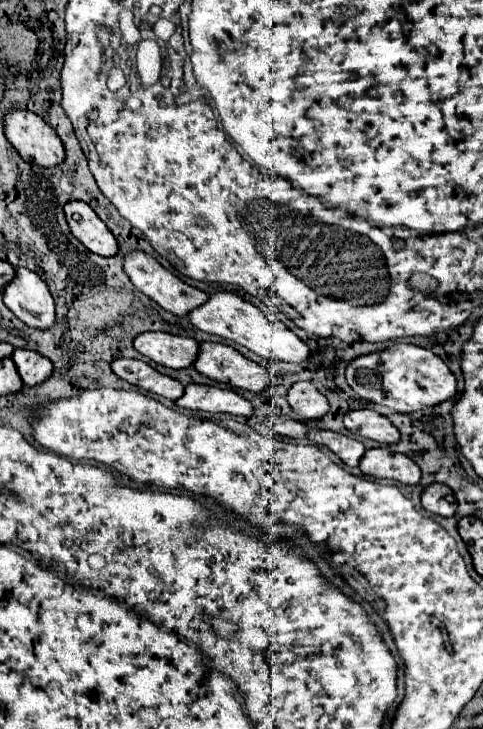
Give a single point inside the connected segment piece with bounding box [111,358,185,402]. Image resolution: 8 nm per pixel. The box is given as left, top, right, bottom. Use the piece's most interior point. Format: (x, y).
(140, 374)

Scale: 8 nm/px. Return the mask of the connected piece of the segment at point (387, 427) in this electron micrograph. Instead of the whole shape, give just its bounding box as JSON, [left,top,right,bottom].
[345,408,399,444]

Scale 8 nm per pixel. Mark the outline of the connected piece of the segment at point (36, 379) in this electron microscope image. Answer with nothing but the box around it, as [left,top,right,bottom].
[11,348,53,386]

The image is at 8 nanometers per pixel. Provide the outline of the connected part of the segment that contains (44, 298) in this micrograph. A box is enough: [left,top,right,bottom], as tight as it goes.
[3,268,55,328]

